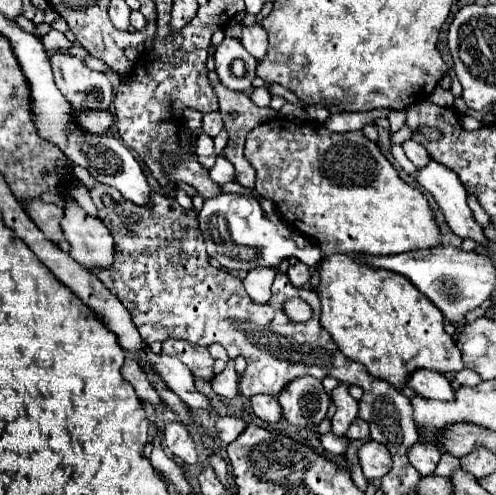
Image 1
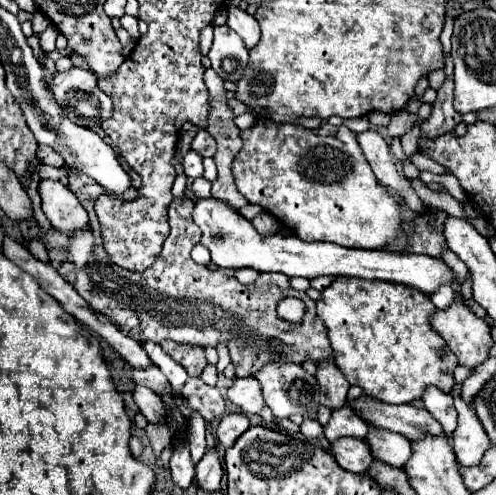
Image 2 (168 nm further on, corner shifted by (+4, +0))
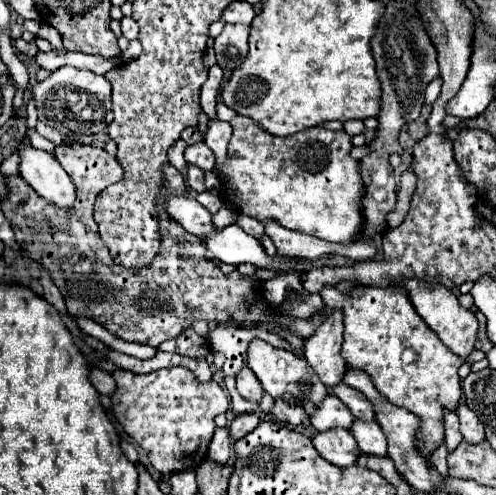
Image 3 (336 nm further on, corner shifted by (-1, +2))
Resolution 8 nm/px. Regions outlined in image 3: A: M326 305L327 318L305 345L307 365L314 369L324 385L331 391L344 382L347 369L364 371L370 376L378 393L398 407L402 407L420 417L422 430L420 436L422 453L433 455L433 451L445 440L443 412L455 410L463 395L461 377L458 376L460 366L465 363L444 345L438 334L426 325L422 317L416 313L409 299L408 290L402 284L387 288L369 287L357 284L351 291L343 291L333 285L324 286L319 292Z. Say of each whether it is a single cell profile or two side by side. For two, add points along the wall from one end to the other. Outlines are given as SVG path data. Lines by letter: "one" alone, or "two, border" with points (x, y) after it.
A: two, border (328, 313), (332, 310), (338, 310), (341, 313), (343, 328), (340, 356), (349, 367)

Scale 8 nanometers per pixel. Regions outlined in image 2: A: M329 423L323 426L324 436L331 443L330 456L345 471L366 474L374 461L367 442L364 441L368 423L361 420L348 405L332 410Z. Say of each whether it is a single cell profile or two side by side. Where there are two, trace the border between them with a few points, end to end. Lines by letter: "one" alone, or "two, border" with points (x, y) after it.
A: two, border (363, 439), (352, 436), (340, 436), (331, 442)

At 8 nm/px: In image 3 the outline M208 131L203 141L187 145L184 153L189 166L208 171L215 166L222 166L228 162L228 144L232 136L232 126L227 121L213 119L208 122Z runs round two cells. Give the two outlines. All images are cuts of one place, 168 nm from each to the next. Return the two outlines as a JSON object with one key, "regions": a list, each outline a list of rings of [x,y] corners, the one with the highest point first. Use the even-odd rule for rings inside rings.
{"regions":[[[[213,119],[208,122],[208,131],[203,136],[204,143],[213,149],[215,166],[222,166],[228,162],[228,144],[232,136],[232,126],[227,121]]],[[[203,141],[195,143],[193,145],[187,145],[184,153],[187,164],[189,166],[197,166],[197,168],[208,171],[214,170],[215,167],[215,155],[213,149],[210,149],[209,145],[206,145]]]]}

